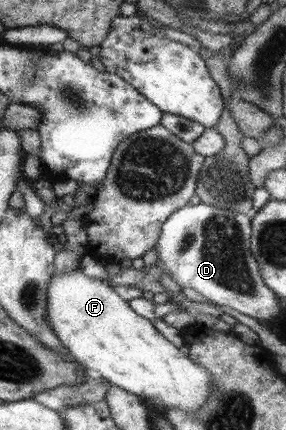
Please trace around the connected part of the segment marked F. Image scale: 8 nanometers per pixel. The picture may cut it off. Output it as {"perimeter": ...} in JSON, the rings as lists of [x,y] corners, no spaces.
{"perimeter":[[[81,270],[71,275],[58,275],[52,278],[47,290],[45,319],[55,337],[60,340],[60,344],[74,356],[76,363],[81,363],[86,370],[94,370],[109,384],[120,387],[129,394],[154,401],[157,407],[162,407],[166,411],[169,408],[179,408],[183,412],[195,412],[205,404],[205,398],[211,392],[211,377],[201,365],[183,356],[149,324],[147,319],[129,310],[127,301],[121,300],[109,286],[100,280],[89,280]]]}

